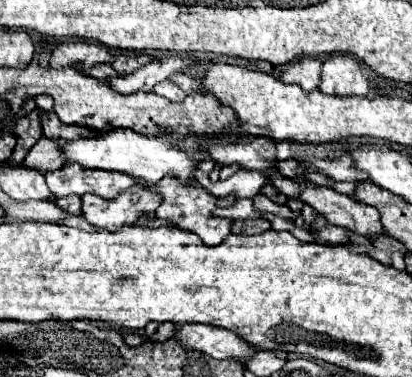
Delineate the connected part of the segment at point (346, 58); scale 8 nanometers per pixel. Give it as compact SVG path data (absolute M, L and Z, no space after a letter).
M329 55L323 61L319 89L329 95L369 95L369 81L363 77L359 61L351 55Z

